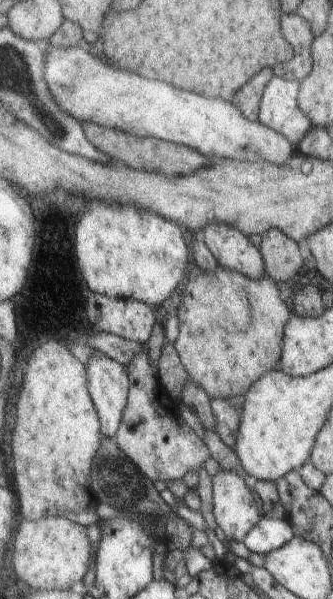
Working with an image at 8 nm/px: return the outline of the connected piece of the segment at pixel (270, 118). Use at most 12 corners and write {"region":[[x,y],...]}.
{"region":[[277,77],[261,122],[297,146],[316,128],[301,107],[302,81]]}

